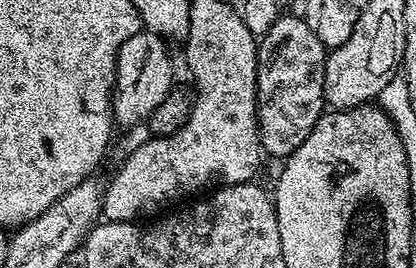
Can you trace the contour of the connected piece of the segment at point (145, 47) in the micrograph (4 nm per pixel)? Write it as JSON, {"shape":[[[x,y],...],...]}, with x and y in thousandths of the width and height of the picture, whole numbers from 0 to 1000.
{"shape":[[[351,104],[332,127],[310,134],[276,213],[276,328],[272,340],[272,440],[296,470],[325,470],[341,459],[406,358],[423,317],[421,246],[411,235],[411,201],[401,190],[404,146]]]}

